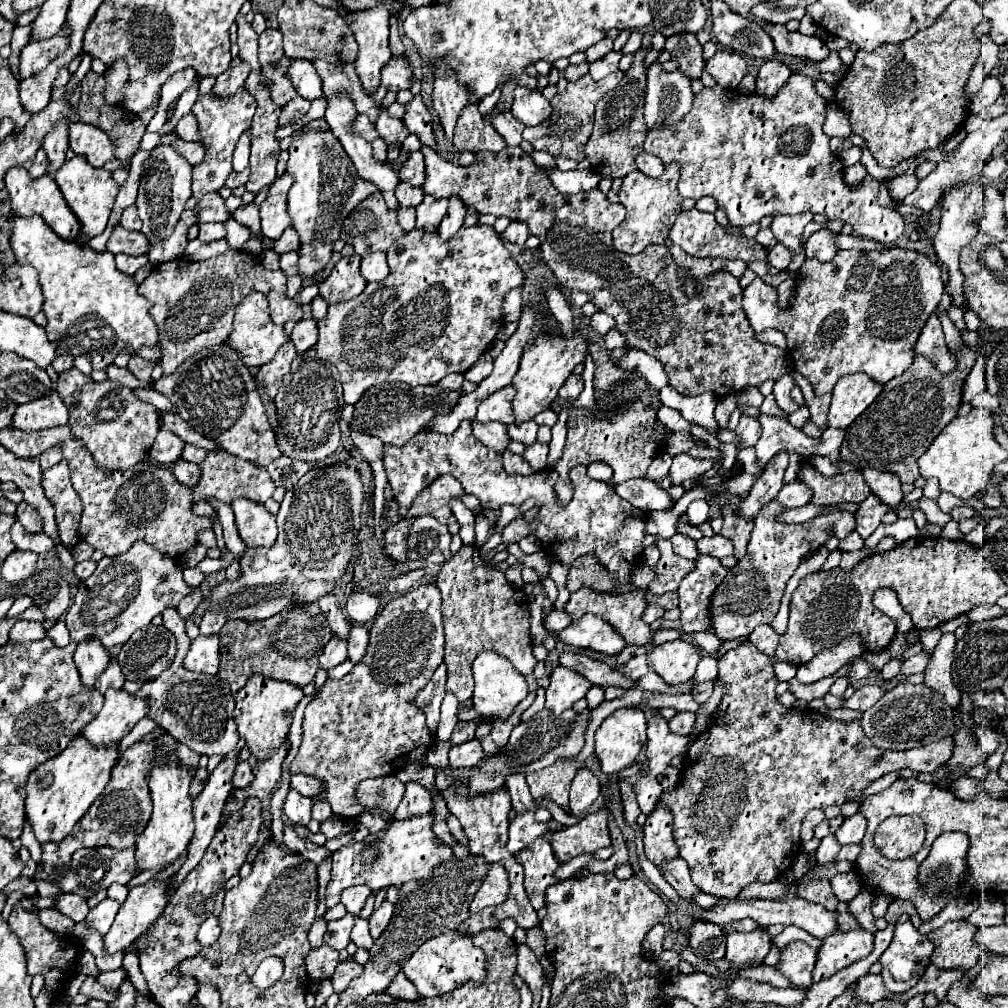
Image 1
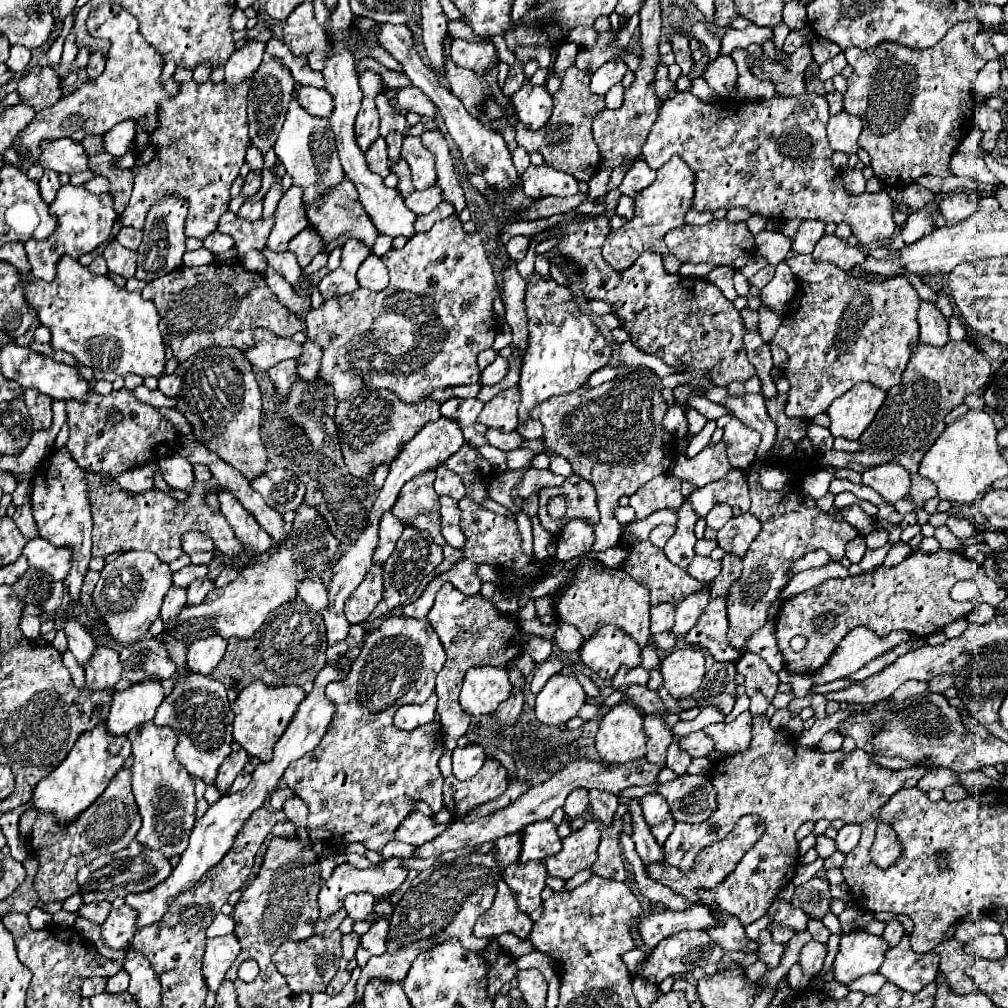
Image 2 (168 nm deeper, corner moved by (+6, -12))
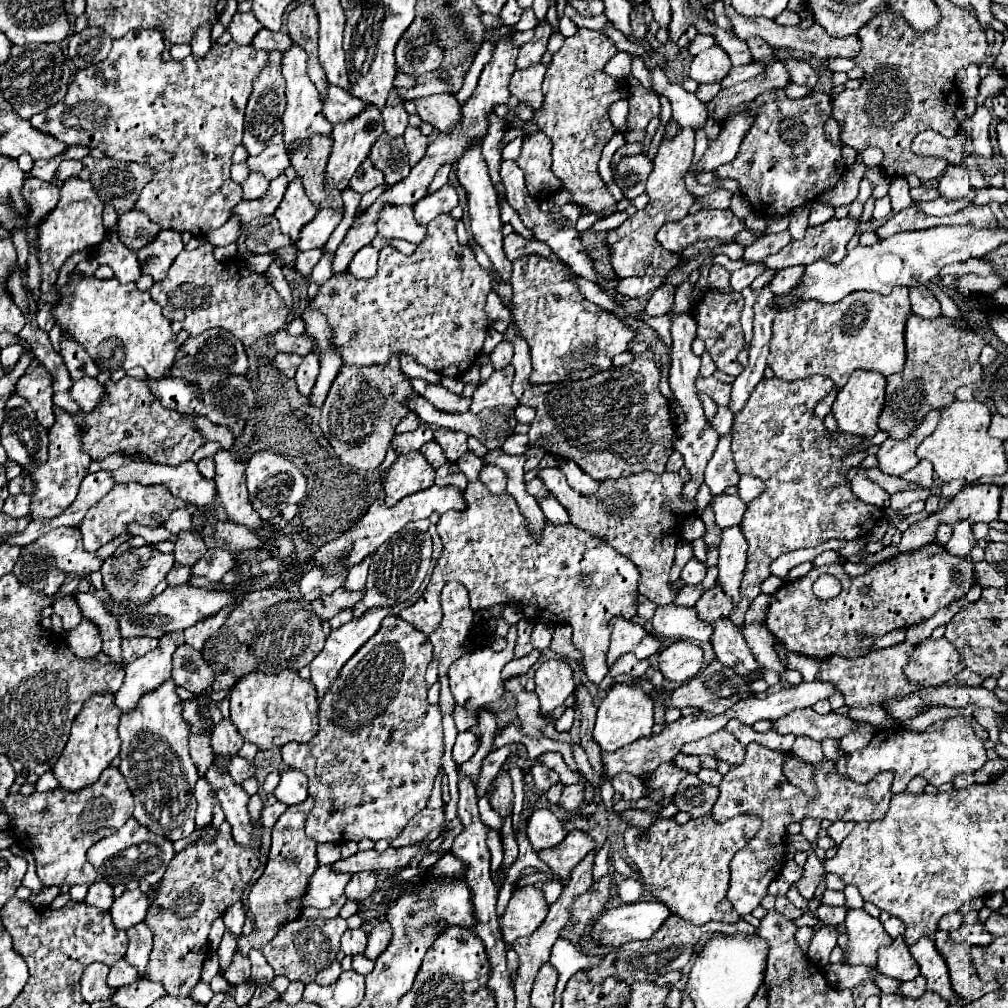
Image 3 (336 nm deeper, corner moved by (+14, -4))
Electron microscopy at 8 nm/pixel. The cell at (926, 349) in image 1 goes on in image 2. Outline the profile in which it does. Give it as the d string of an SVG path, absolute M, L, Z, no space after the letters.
M921 302L917 310L917 320L921 326L921 342L923 344L933 344L933 346L943 346L949 340L947 334L947 318L941 314L941 310L931 304L931 302Z

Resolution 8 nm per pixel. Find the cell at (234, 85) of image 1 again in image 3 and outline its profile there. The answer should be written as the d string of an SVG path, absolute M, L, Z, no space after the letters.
M253 12L235 14L229 24L229 32L231 32L235 44L241 44L241 46L249 46L253 42L253 36L259 30L261 30L261 22L255 18Z

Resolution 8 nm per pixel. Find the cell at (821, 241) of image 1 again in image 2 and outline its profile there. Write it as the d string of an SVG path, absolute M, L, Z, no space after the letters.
M823 236L813 250L813 258L819 262L833 262L843 270L849 270L865 258L865 254L857 246L849 246L845 240L837 236Z

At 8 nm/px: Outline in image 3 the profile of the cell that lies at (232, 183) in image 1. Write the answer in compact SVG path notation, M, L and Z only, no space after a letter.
M269 146L257 156L247 158L247 166L251 172L261 172L267 180L277 178L287 166L289 166L289 156L285 156L285 148L279 146Z

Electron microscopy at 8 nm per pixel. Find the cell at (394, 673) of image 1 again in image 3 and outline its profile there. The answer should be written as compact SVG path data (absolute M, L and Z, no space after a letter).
M387 616L381 624L381 628L375 632L373 638L369 638L351 658L349 664L345 664L345 668L341 668L337 680L331 684L331 688L327 690L327 694L323 696L323 704L319 706L319 730L317 736L313 736L313 740L305 742L305 744L297 744L297 742L289 742L281 748L283 754L283 762L289 768L299 768L299 772L303 772L307 776L307 784L309 784L309 798L315 802L311 814L307 816L305 822L305 832L309 838L317 840L317 842L359 842L361 838L369 838L373 842L377 840L387 840L391 842L401 828L419 812L425 808L427 798L433 790L435 778L439 774L441 768L441 754L443 754L443 728L441 728L441 712L439 706L431 706L427 702L427 684L425 684L425 668L433 658L433 644L427 640L427 636L423 632L417 632L417 628L413 628L411 624L405 624L405 620L401 620L399 616Z

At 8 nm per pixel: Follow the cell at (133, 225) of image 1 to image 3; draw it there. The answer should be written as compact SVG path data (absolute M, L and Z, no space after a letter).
M137 210L121 214L117 220L119 240L131 250L139 250L145 244L149 244L159 230L161 230L159 224L151 222L143 212L137 212Z

